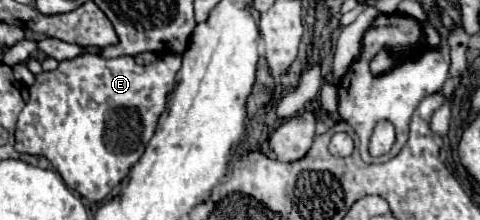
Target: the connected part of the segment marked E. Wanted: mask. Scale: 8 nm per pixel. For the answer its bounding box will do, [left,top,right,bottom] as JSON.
[16,53,182,201]

